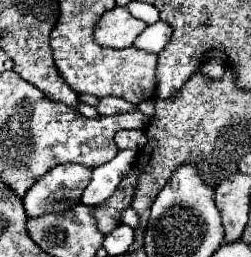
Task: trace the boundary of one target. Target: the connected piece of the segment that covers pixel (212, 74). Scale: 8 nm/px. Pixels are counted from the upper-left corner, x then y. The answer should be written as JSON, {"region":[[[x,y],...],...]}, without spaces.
{"region":[[[209,59],[207,63],[203,63],[199,68],[199,72],[205,75],[207,79],[221,79],[225,73],[225,63],[221,63],[219,59]]]}

